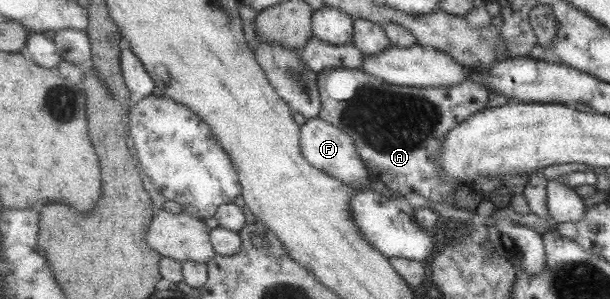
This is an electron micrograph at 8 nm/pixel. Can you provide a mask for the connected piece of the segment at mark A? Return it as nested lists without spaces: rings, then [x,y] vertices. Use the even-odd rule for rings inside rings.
[[[328,67],[321,70],[316,75],[316,86],[320,95],[317,118],[338,127],[352,138],[369,179],[381,181],[392,192],[400,193],[400,196],[416,193],[425,200],[438,204],[449,204],[449,195],[465,186],[463,182],[451,180],[441,172],[438,151],[449,129],[463,122],[469,115],[487,107],[489,91],[484,86],[469,80],[460,81],[454,86],[441,87],[391,85],[363,73],[360,69],[345,67]]]

